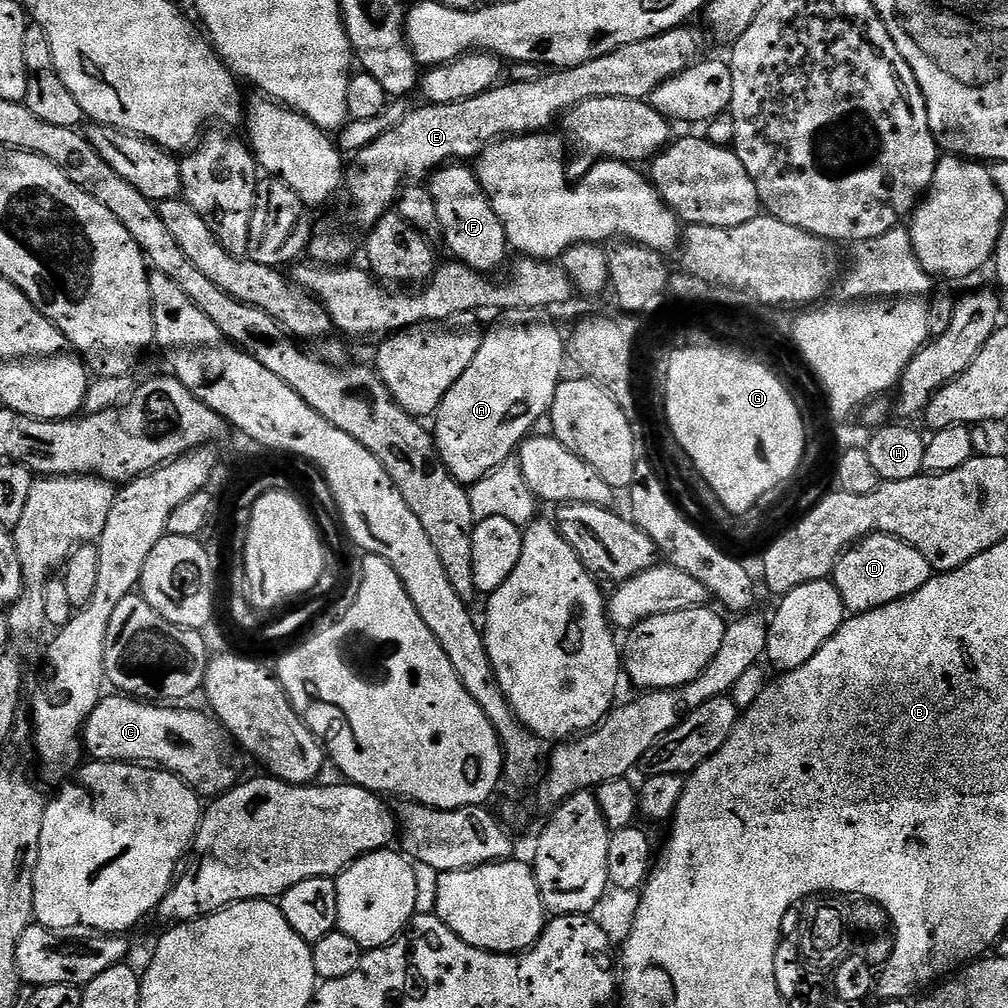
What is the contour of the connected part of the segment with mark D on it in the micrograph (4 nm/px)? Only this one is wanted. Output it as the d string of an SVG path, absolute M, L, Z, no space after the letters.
M873 534L841 556L830 579L836 585L838 594L842 594L845 609L859 614L914 594L914 590L921 588L933 574L926 558L922 558L918 550L893 536Z

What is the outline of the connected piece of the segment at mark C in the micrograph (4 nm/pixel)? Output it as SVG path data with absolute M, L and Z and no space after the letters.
M127 694L105 695L86 718L82 748L93 761L105 764L143 762L173 772L197 794L215 798L236 787L236 764L232 761L233 741L219 720L207 711L195 712L188 706L161 706L141 702Z

